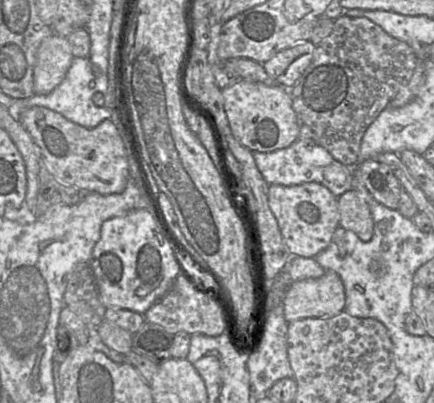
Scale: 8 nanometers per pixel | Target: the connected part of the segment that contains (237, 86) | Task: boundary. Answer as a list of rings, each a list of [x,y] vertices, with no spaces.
[[[238,80],[223,89],[224,109],[234,137],[253,152],[271,152],[286,148],[299,136],[301,122],[293,109],[290,89],[277,84],[273,86],[261,82]]]

